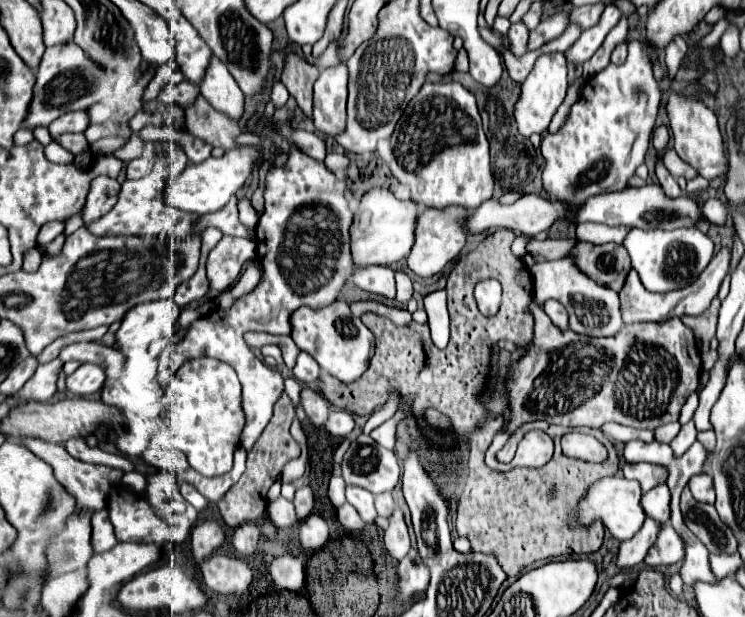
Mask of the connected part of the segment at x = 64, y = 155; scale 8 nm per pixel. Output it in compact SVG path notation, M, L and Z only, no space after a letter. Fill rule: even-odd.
M51 142L49 146L45 146L45 156L51 160L51 162L57 162L57 164L71 164L73 162L73 154L69 150L65 150L61 144L57 142Z

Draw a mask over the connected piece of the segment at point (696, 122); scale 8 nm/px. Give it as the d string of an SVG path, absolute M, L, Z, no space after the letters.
M671 94L667 100L667 114L673 130L675 150L681 160L691 164L703 178L717 178L727 172L727 158L723 154L723 138L717 124L717 116L703 102Z

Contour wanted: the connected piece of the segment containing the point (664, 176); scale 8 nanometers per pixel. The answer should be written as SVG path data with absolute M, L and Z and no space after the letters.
M657 154L657 162L655 162L655 174L657 174L659 184L661 184L661 188L663 188L663 192L665 192L667 196L671 196L671 198L681 196L681 190L679 190L679 186L677 186L677 182L675 182L675 178L671 176L671 172L665 168L661 154Z

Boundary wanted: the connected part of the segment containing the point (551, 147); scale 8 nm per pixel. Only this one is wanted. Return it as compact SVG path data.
M629 42L629 56L623 66L609 64L605 70L597 72L583 86L581 98L571 106L571 112L563 126L555 134L547 134L541 142L541 152L545 158L543 186L551 198L569 202L571 206L583 204L589 196L601 192L613 192L627 186L627 180L635 174L637 166L645 160L649 140L655 128L657 112L661 104L661 90L653 78L651 62L643 54L643 42Z

